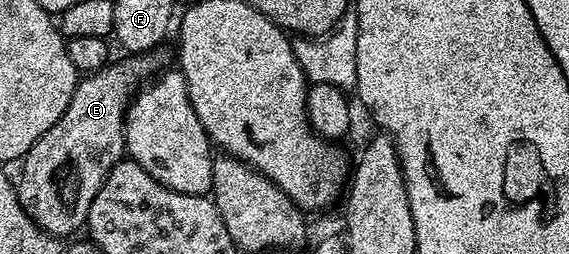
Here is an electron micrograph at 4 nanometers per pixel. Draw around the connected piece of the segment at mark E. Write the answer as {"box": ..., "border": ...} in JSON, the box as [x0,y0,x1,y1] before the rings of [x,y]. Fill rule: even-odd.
{"box":[17,50,165,238],"border":[[[152,50],[127,54],[123,56],[124,60],[116,59],[101,71],[84,75],[75,86],[73,98],[69,98],[69,106],[65,108],[65,114],[61,114],[59,121],[45,134],[41,134],[41,138],[37,138],[37,142],[23,157],[21,161],[23,173],[20,174],[19,180],[17,179],[19,201],[26,210],[27,217],[34,224],[39,225],[41,231],[56,238],[64,238],[63,236],[71,238],[78,233],[75,232],[78,228],[80,231],[86,225],[89,206],[93,206],[93,198],[97,198],[97,190],[101,190],[113,166],[117,166],[125,159],[127,139],[123,126],[127,119],[127,105],[140,91],[144,82],[150,81],[156,74],[164,71],[165,65],[157,53],[159,52]]]}

